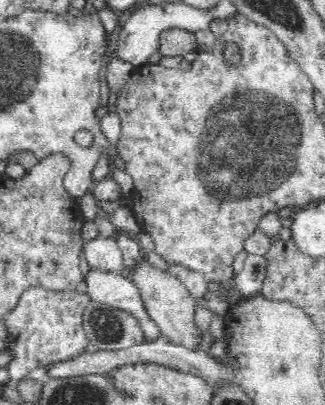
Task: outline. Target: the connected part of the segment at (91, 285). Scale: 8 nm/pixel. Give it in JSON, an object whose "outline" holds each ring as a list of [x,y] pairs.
{"outline":[[[90,266],[88,273],[82,277],[82,281],[86,283],[87,294],[91,297],[91,304],[108,305],[115,309],[123,309],[129,311],[132,315],[135,315],[142,321],[141,328],[143,334],[147,339],[154,339],[154,337],[160,335],[156,324],[146,316],[144,312],[144,306],[140,302],[140,294],[136,290],[136,286],[130,282],[129,275],[124,272],[108,272],[100,270]]]}

